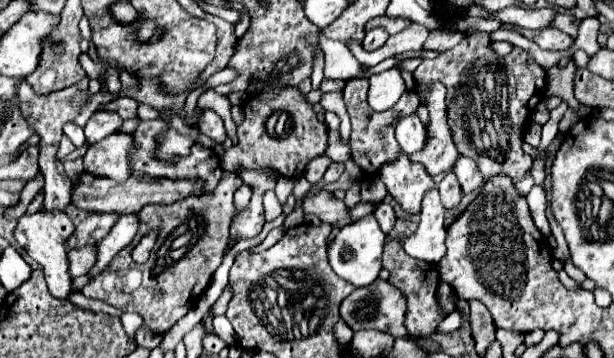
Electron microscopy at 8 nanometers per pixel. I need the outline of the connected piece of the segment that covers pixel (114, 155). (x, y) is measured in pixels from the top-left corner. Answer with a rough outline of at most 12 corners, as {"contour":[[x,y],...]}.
{"contour":[[129,134],[91,144],[85,172],[123,182],[129,178]]}

